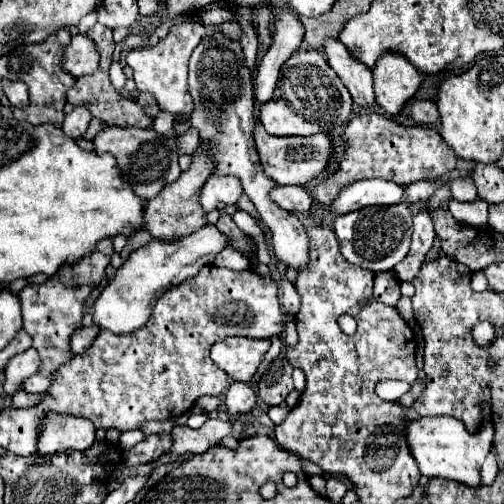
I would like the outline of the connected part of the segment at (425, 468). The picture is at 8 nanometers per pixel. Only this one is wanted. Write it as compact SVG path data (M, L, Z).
M420 417L406 423L408 445L418 461L420 473L426 477L442 477L464 483L468 487L480 487L480 467L490 453L493 445L494 427L492 423L484 426L478 433L468 433L462 421L454 417Z

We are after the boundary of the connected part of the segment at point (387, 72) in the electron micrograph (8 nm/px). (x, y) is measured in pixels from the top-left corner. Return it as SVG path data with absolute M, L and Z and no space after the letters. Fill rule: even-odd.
M384 51L374 67L376 103L390 115L398 115L402 105L418 91L422 83L420 71L400 57L400 53Z

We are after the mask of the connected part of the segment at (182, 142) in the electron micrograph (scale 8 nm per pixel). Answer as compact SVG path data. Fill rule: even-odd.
M188 129L186 133L176 135L178 141L178 155L192 155L198 147L198 133L194 133L194 129Z

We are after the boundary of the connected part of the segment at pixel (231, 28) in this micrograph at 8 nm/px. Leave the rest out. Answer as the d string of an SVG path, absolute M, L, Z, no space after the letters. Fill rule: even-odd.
M232 19L228 23L222 23L220 29L218 29L218 33L222 33L228 39L238 39L240 41L240 37L242 37L242 25L236 19Z

